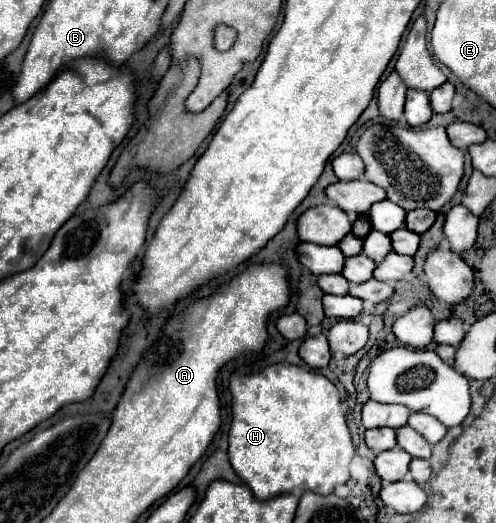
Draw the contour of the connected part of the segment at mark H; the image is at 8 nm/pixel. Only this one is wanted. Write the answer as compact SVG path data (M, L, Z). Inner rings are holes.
M277 362L255 374L233 374L229 378L229 392L233 396L229 460L241 482L251 488L255 498L267 500L285 492L307 490L315 494L331 494L337 484L345 484L349 480L349 462L355 454L355 446L349 440L339 390L323 374L307 366Z

